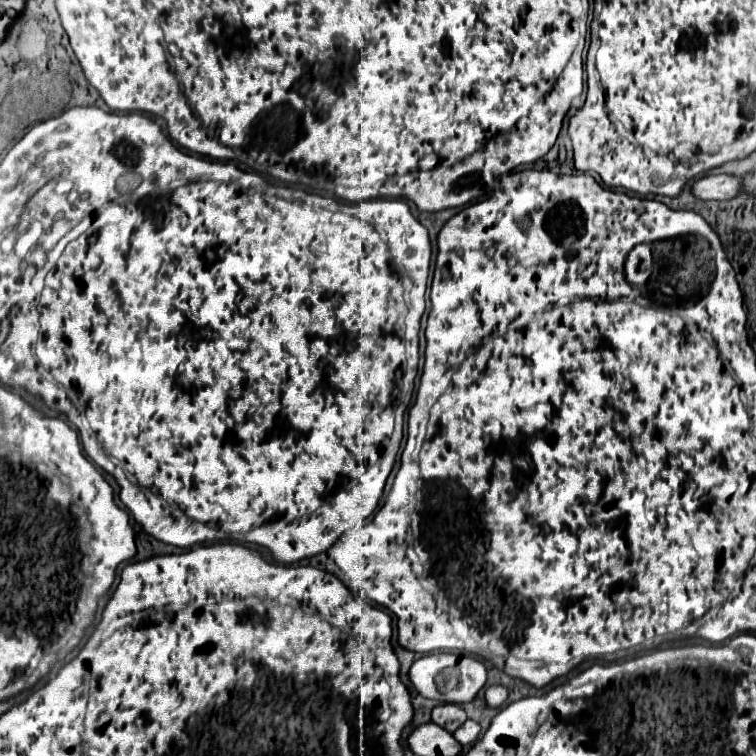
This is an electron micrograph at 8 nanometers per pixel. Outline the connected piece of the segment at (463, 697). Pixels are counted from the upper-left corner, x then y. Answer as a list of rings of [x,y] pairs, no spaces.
[[[431,653],[431,655],[417,659],[411,665],[409,679],[411,679],[413,687],[419,691],[419,695],[423,695],[427,699],[433,699],[437,703],[467,703],[467,701],[473,701],[477,691],[485,685],[487,669],[479,659],[469,657],[469,655]]]

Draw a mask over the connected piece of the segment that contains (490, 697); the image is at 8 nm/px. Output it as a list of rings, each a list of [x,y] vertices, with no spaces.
[[[491,685],[485,691],[485,701],[489,707],[501,707],[507,701],[507,689],[503,685]]]

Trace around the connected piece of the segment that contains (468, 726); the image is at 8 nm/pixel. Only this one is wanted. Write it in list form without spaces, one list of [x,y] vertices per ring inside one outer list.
[[[467,719],[467,721],[463,723],[463,727],[453,733],[453,737],[455,737],[463,747],[475,743],[475,741],[477,741],[477,735],[479,735],[479,723],[475,723],[475,721],[471,721],[471,719]]]

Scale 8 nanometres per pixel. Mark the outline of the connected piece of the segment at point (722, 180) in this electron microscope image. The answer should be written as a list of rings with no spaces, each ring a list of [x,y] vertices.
[[[709,175],[709,177],[697,179],[691,185],[691,193],[703,201],[731,199],[739,191],[741,191],[741,181],[737,177],[731,177],[731,175]]]

